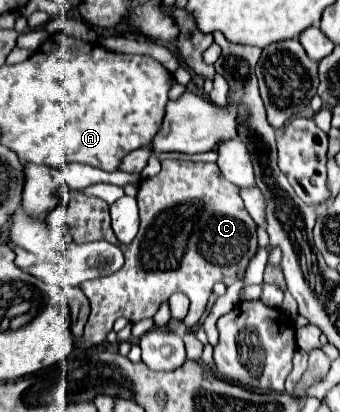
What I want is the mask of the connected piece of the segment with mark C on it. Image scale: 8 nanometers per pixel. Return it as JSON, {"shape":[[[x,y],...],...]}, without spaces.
{"shape":[[[162,160],[162,170],[160,170],[160,174],[156,174],[156,176],[152,176],[152,178],[141,180],[139,185],[138,208],[140,208],[140,232],[138,232],[138,236],[134,238],[134,242],[130,244],[130,252],[128,252],[128,246],[122,244],[122,252],[124,252],[124,258],[126,258],[124,268],[120,268],[114,276],[104,276],[104,278],[96,278],[96,280],[90,280],[90,282],[80,284],[82,292],[86,294],[86,298],[90,300],[90,306],[92,306],[92,314],[90,314],[90,318],[88,318],[88,324],[86,324],[86,328],[84,328],[84,334],[74,340],[74,346],[80,348],[80,350],[86,350],[86,348],[94,348],[94,346],[104,344],[106,334],[112,330],[112,324],[114,324],[120,316],[128,318],[132,324],[138,322],[138,320],[142,320],[142,318],[152,318],[152,316],[156,314],[158,306],[160,306],[162,302],[166,302],[174,292],[184,292],[184,294],[190,298],[190,312],[188,312],[188,316],[184,318],[184,324],[186,324],[188,328],[196,326],[198,320],[202,318],[202,314],[204,314],[206,310],[208,296],[210,296],[210,292],[212,292],[212,286],[214,286],[216,282],[234,284],[236,280],[240,280],[240,278],[244,276],[244,272],[246,272],[246,266],[250,264],[250,260],[252,260],[254,254],[256,254],[256,240],[258,240],[258,238],[256,238],[256,224],[254,224],[254,220],[250,218],[250,214],[246,212],[238,188],[236,188],[232,182],[224,180],[224,176],[222,176],[218,164],[214,164],[214,162],[188,162],[188,160]]]}

